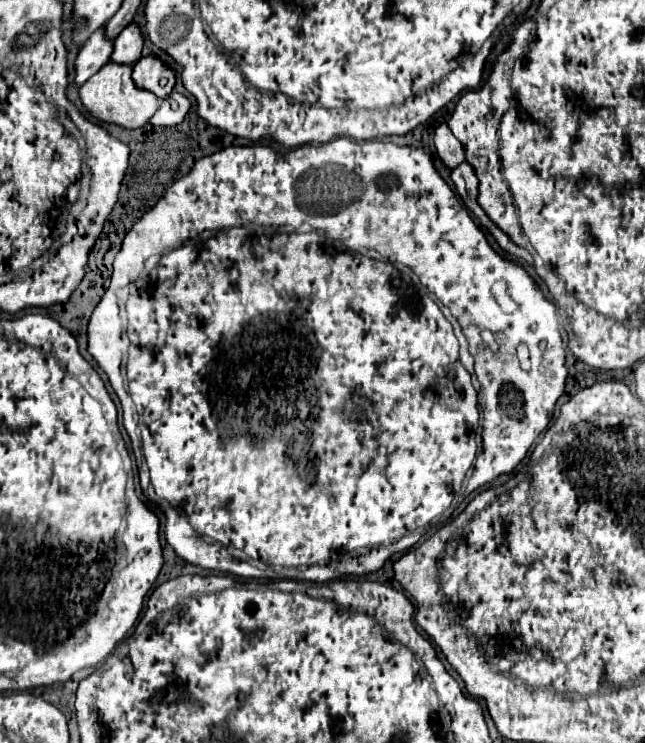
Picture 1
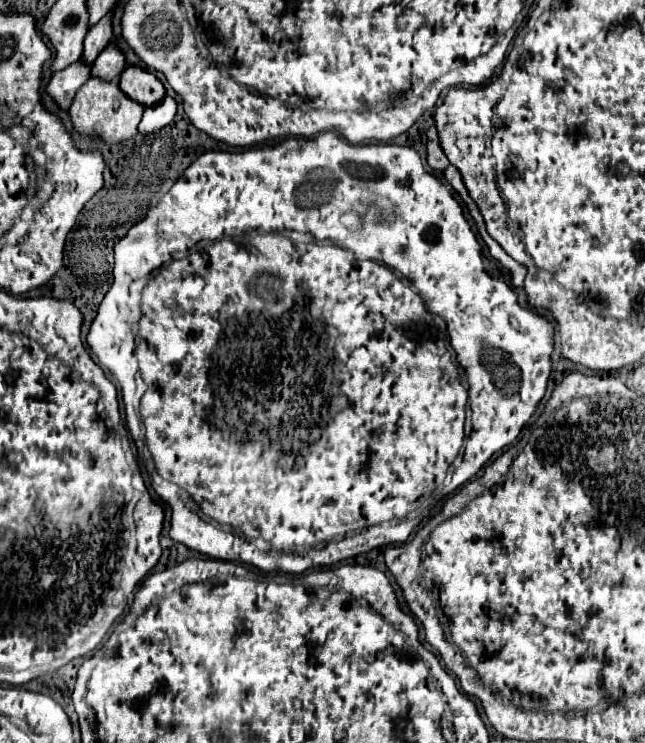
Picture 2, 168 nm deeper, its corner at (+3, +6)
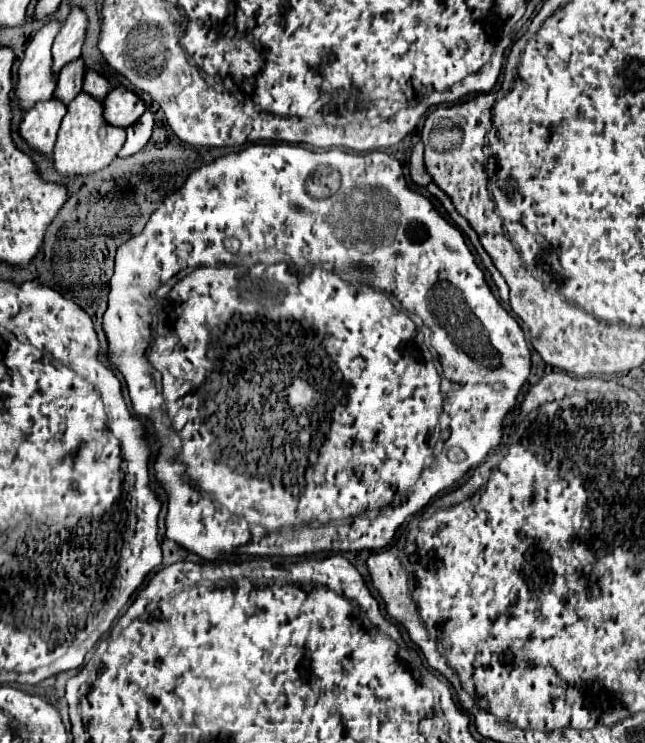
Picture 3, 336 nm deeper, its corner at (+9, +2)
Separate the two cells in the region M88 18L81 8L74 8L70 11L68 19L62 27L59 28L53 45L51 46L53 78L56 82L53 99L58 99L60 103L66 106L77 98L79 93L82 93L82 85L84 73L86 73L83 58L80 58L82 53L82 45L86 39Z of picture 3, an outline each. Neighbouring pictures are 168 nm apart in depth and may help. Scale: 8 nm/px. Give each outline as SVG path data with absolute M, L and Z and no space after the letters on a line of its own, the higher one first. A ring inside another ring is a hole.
M81 8L70 11L68 19L59 28L51 46L52 68L54 82L58 82L59 73L71 61L79 59L82 45L86 39L88 18Z
M83 58L71 61L66 67L63 67L59 73L58 82L56 82L53 99L58 99L60 103L66 106L82 93L84 73L86 73Z

